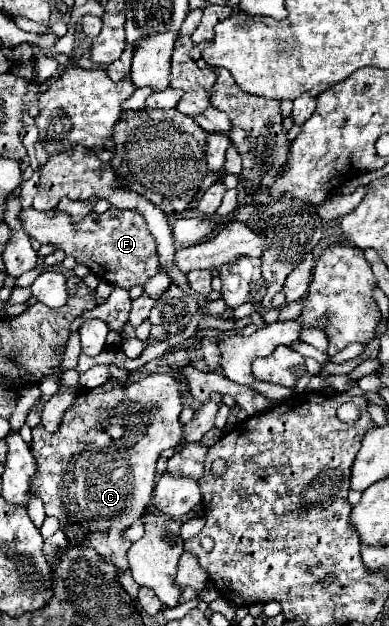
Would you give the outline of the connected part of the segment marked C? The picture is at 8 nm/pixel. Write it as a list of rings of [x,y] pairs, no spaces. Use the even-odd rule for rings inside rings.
[[[148,374],[136,382],[120,382],[118,378],[110,378],[100,388],[78,392],[74,404],[64,412],[58,432],[50,434],[42,424],[32,428],[30,450],[36,458],[38,468],[30,480],[30,490],[42,498],[48,516],[56,516],[58,520],[70,524],[74,538],[78,538],[74,540],[76,544],[92,546],[100,556],[116,564],[118,580],[130,592],[132,598],[136,598],[140,590],[126,562],[126,550],[132,542],[122,540],[120,534],[122,530],[132,526],[142,516],[142,510],[150,504],[156,482],[156,460],[160,452],[182,444],[184,426],[178,418],[184,408],[186,394],[182,386],[184,384],[170,374]]]

